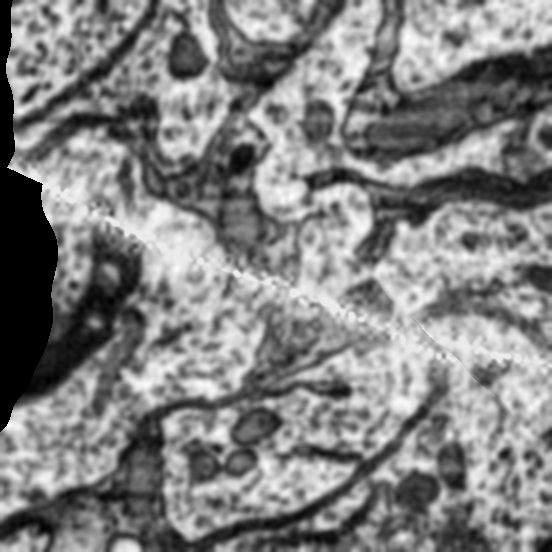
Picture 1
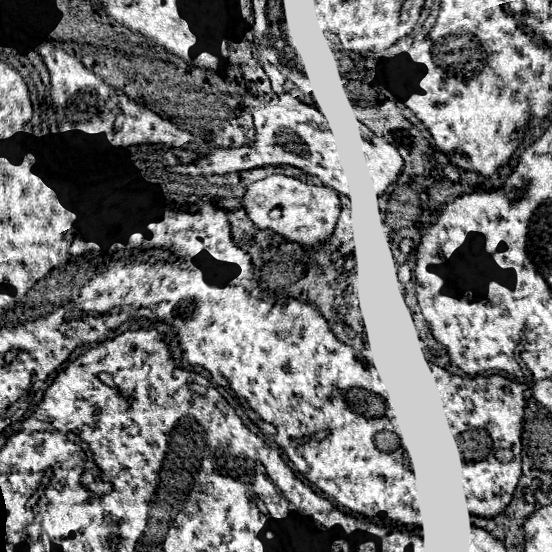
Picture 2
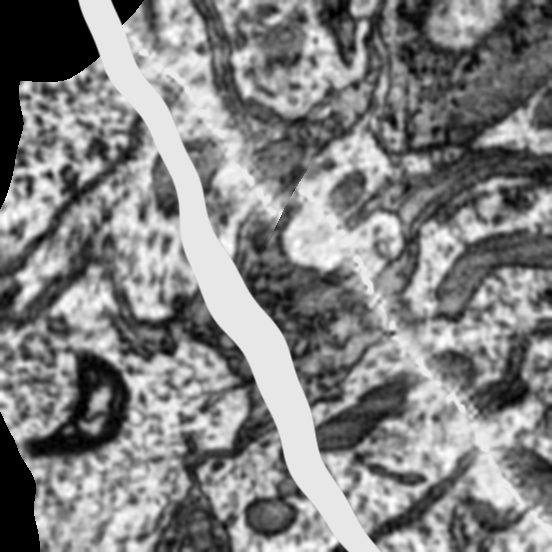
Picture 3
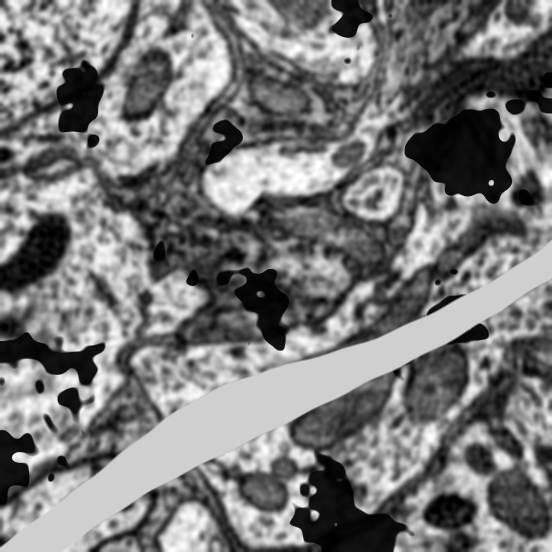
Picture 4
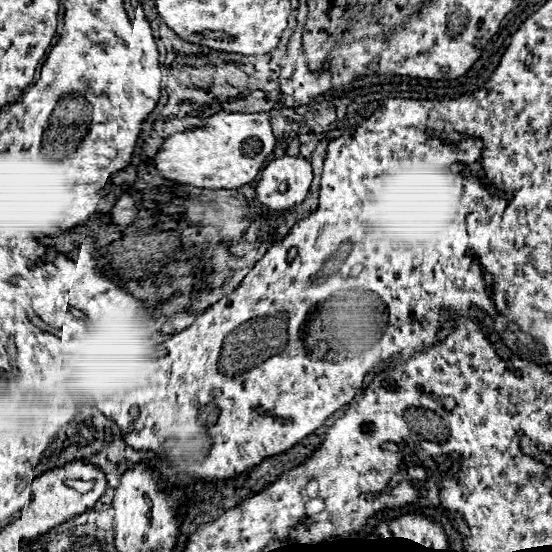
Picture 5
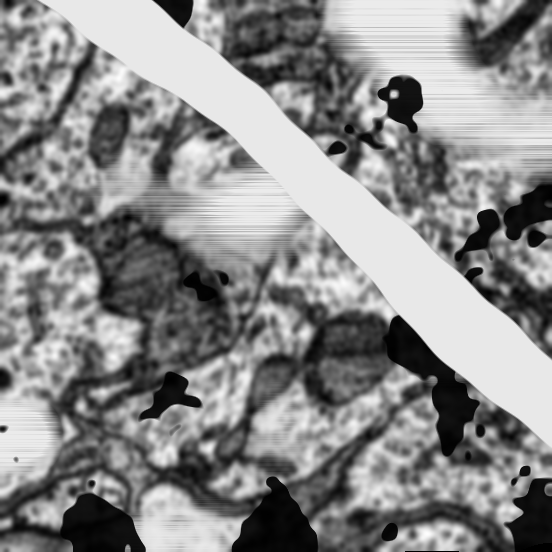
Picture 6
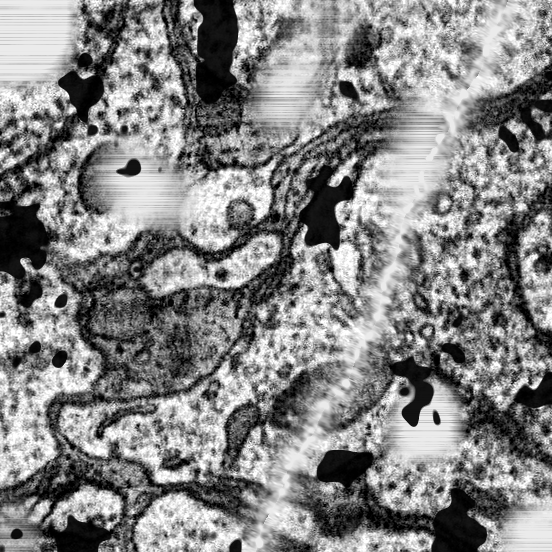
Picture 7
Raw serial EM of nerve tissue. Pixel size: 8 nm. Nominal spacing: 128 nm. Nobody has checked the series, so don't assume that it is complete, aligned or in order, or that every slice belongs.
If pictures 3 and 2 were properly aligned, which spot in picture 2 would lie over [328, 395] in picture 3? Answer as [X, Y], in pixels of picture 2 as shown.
[349, 345]

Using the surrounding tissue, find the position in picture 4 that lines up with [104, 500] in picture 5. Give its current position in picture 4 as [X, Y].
[166, 511]

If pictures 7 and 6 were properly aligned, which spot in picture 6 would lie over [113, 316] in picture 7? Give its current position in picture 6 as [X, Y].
[119, 286]

